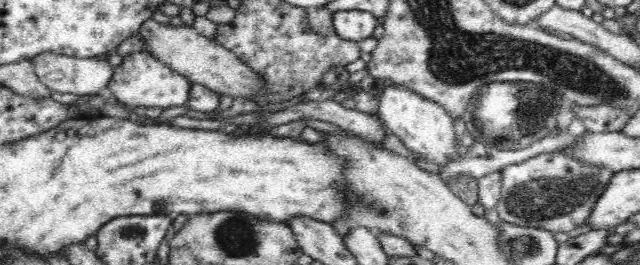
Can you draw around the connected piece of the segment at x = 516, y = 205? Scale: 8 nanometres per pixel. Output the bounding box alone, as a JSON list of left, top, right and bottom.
[496,152,614,232]

